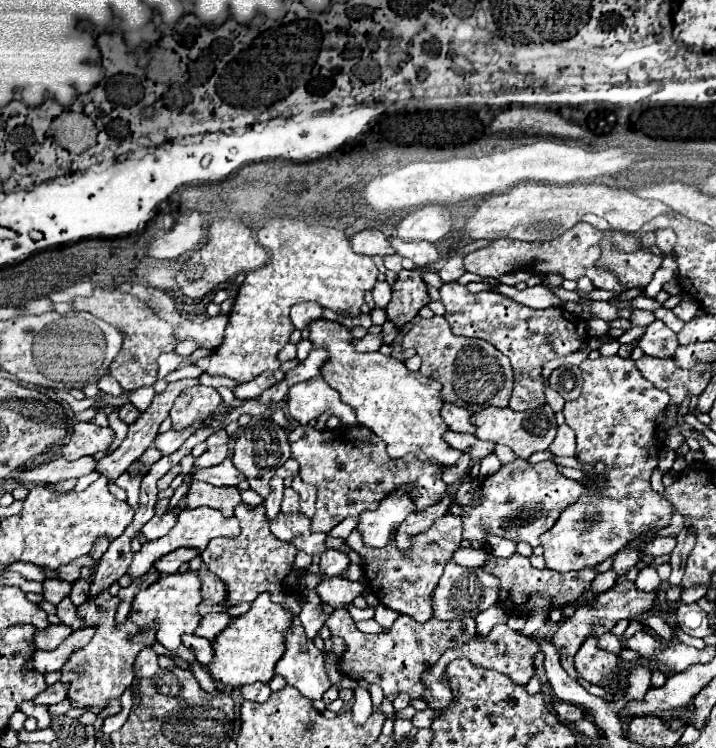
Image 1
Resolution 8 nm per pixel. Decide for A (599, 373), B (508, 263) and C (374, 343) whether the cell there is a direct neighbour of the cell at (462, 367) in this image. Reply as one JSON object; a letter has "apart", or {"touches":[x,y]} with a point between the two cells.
{"A":"apart","B":"apart","C":"apart"}

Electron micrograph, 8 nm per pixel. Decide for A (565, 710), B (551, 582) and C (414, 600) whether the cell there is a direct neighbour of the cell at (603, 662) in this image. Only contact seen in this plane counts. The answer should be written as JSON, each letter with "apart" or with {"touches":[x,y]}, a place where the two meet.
{"A":"apart","B":"apart","C":"apart"}

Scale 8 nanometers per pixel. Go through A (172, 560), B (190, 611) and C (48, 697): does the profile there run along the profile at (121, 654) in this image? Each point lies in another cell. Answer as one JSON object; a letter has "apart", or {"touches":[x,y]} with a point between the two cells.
{"A":"apart","B":{"touches":[137,624]},"C":{"touches":[67,688]}}

